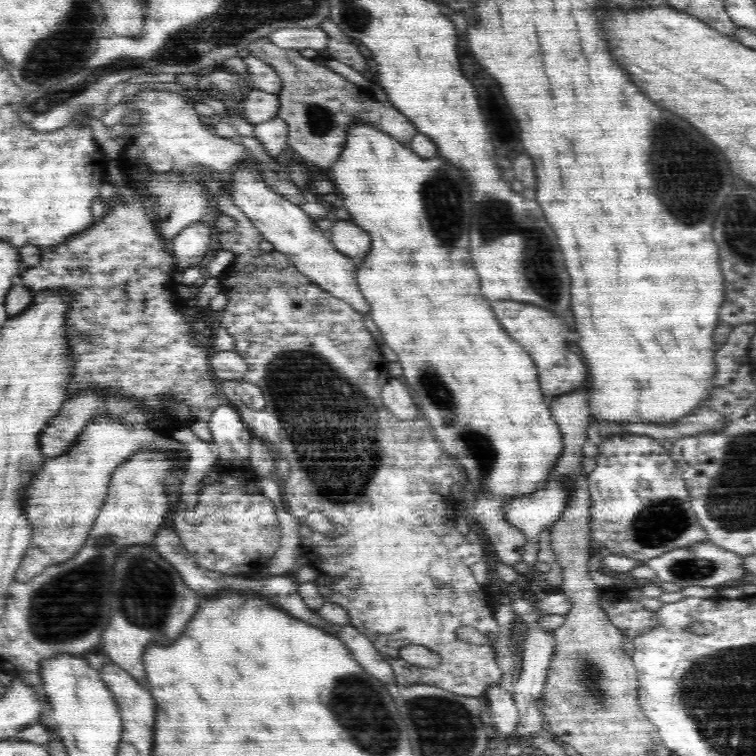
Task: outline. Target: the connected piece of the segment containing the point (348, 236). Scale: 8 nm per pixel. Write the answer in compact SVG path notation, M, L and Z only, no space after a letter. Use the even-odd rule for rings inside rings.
M352 220L335 221L328 230L328 237L338 252L352 258L365 257L371 247L370 233L356 226Z

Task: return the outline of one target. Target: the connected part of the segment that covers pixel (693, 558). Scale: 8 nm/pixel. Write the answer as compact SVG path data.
M696 542L688 548L670 550L662 556L648 560L646 565L654 570L659 583L677 584L681 589L689 586L720 588L725 582L748 577L744 571L744 557L708 542Z

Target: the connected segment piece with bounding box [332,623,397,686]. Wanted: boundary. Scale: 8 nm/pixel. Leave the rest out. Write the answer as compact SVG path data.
M352 623L342 625L341 633L332 636L336 636L346 643L346 647L348 647L352 656L366 669L368 674L374 676L385 686L397 684L391 663L378 652L378 649L367 636L354 628Z

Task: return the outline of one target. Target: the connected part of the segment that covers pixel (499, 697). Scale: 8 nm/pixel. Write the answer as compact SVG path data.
M497 682L489 686L483 700L487 703L487 711L493 720L493 731L506 735L514 733L519 724L519 714L510 692L501 688Z

